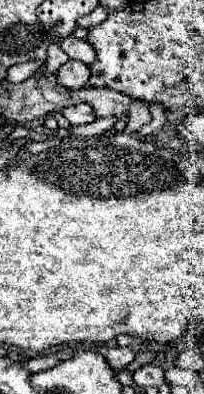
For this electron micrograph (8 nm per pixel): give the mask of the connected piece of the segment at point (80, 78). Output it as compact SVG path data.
M69 59L59 71L59 83L67 89L81 89L87 85L89 81L89 65L85 65L83 61L75 61Z

